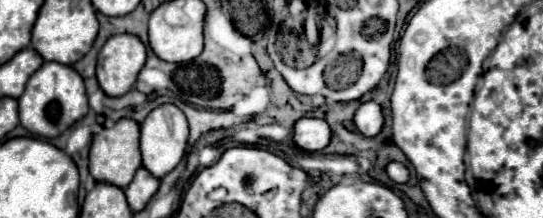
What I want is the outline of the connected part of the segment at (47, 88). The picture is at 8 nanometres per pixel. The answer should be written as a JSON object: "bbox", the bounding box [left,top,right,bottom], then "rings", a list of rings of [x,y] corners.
{"bbox":[19,63,87,137],"rings":[[[43,63],[29,79],[25,93],[19,97],[19,119],[21,125],[41,137],[57,137],[69,125],[79,121],[87,113],[87,95],[81,75],[63,63]]]}

